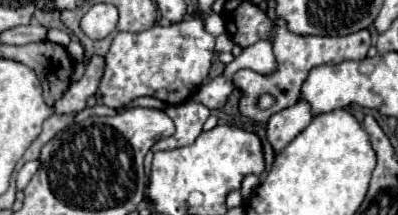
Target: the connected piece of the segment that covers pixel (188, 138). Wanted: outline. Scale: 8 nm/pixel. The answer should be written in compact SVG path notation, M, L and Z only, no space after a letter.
M179 103L179 105L169 105L165 107L169 117L175 121L175 135L167 139L159 139L151 151L167 149L167 147L181 147L181 145L191 145L203 131L203 121L209 117L209 109L201 103Z

